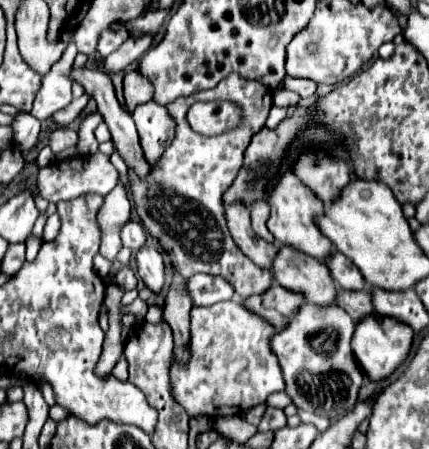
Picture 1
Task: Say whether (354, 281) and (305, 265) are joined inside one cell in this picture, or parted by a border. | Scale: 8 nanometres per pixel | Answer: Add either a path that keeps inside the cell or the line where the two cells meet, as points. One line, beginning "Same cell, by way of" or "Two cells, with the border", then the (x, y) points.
Two cells, with the border (325, 261), (326, 266), (328, 266), (328, 268), (330, 269), (330, 274), (334, 277), (338, 289)

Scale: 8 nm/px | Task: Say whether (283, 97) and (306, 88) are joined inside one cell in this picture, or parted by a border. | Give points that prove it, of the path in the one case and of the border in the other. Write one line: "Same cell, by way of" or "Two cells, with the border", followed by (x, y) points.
Two cells, with the border (282, 86), (283, 89), (291, 90), (292, 92), (298, 94), (300, 99)

